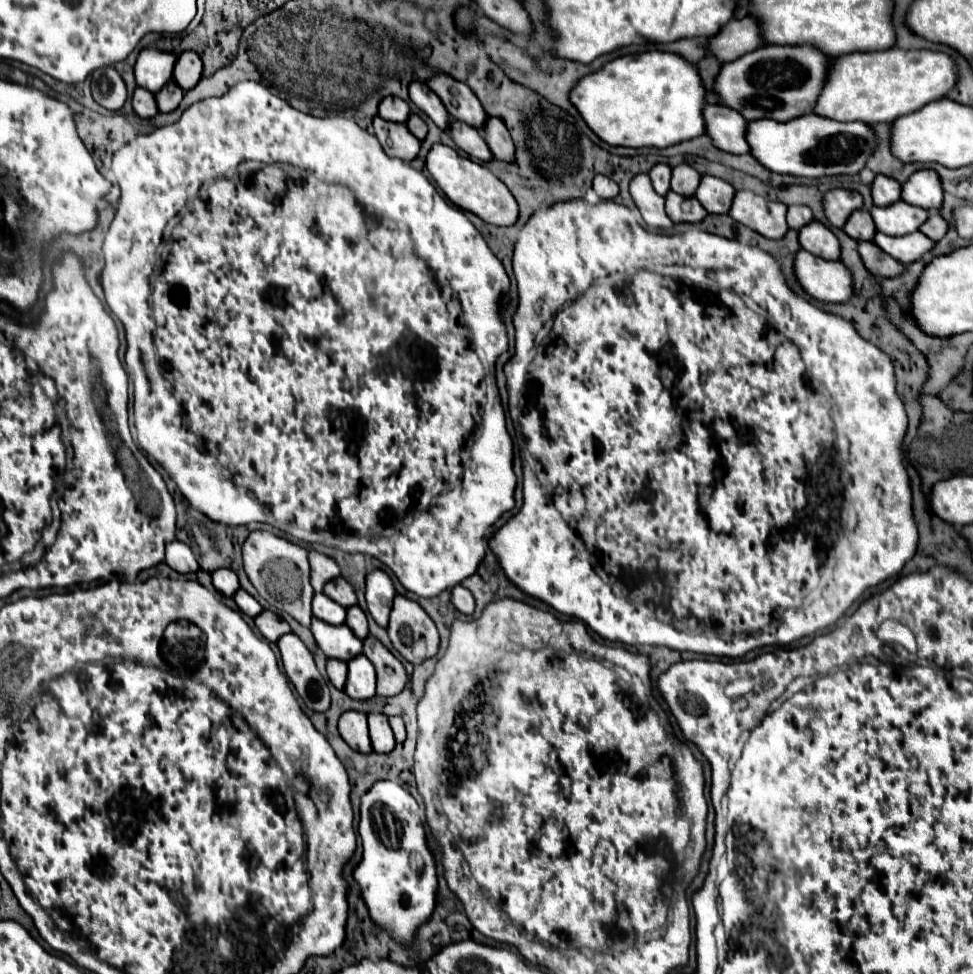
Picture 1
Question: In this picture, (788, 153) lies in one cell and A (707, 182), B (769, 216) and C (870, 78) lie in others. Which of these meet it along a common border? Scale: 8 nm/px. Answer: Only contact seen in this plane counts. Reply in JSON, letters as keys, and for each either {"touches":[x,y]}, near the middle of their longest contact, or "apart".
{"A":"apart","B":"apart","C":{"touches":[842,120]}}

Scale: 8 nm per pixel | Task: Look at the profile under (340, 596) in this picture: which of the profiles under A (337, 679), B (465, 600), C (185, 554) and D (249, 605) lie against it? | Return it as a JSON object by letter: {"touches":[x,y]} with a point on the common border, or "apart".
{"A":"apart","B":"apart","C":"apart","D":"apart"}

